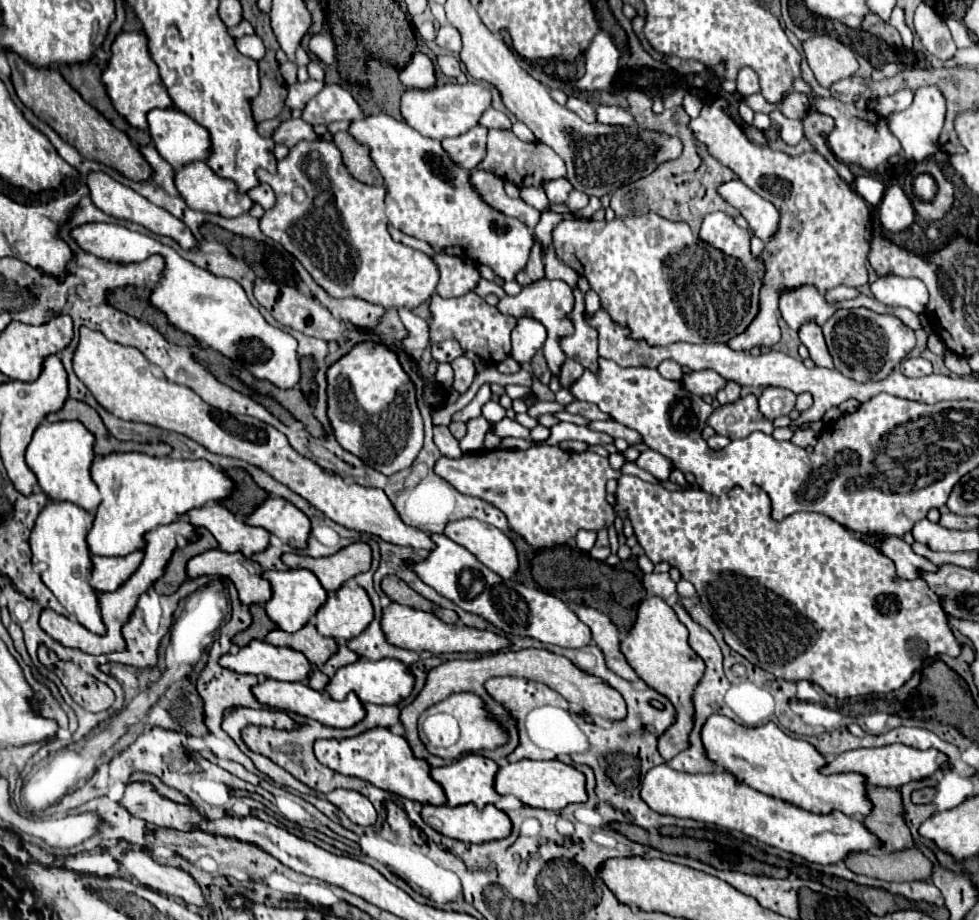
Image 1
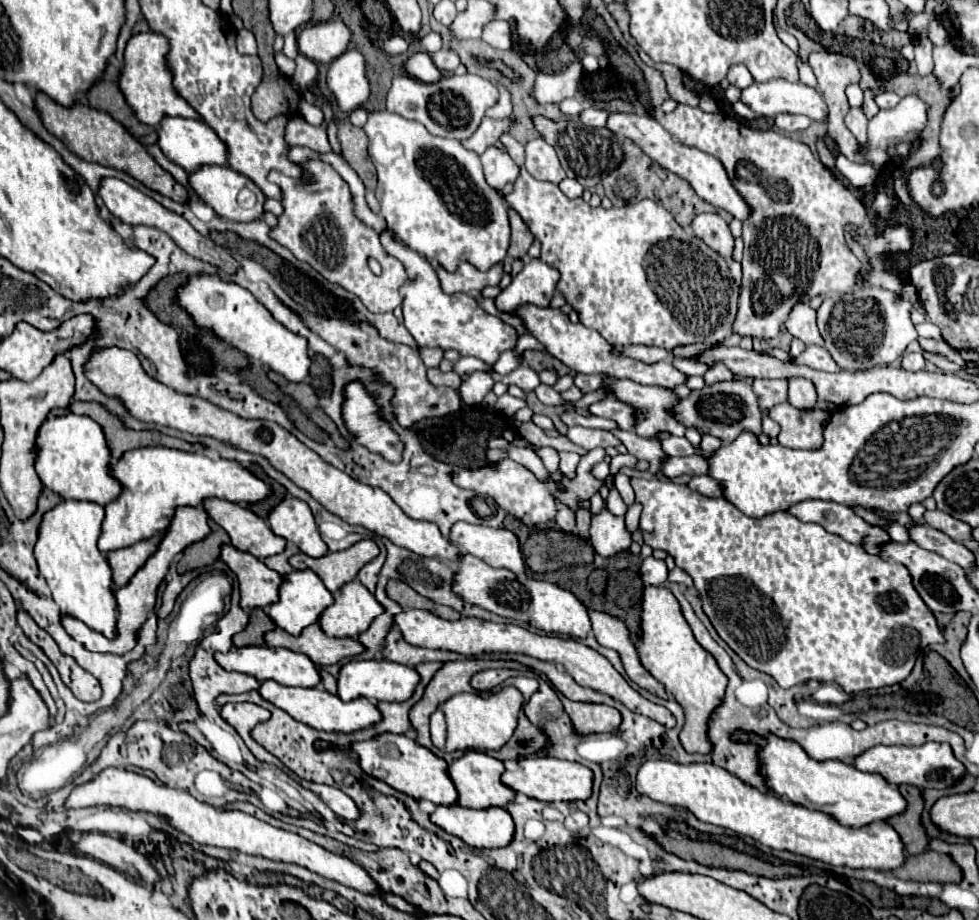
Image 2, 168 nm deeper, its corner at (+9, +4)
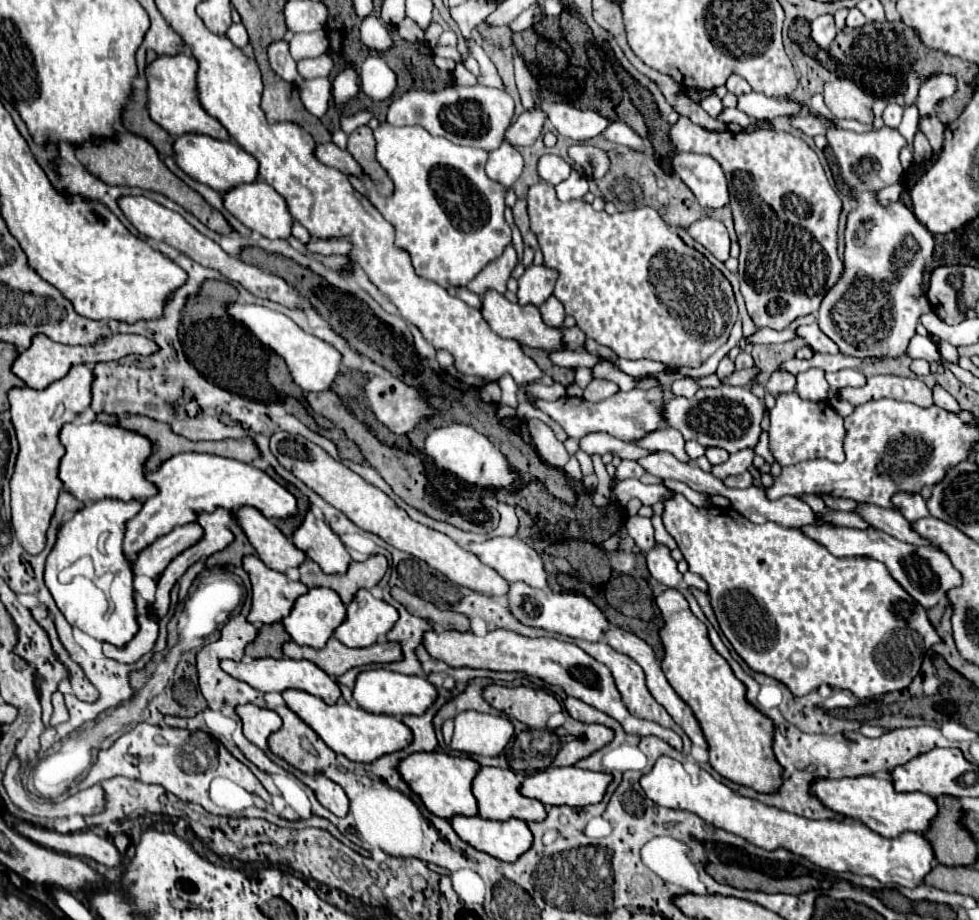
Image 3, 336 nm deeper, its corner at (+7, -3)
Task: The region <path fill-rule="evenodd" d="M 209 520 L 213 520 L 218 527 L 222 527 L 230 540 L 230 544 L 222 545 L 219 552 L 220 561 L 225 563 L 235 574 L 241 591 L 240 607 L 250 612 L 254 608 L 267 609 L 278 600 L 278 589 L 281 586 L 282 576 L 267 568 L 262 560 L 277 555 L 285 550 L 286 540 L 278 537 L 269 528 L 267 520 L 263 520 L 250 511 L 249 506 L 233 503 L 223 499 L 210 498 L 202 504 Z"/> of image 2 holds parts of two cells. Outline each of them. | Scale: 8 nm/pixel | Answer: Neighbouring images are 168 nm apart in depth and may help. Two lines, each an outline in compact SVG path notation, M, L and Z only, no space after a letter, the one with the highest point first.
M210 498L203 502L202 508L206 511L209 520L213 520L218 527L222 527L227 532L230 545L233 545L235 549L251 553L259 560L277 555L285 550L286 540L275 535L269 528L267 520L263 520L255 513L252 513L249 506L223 499Z
M230 544L221 546L218 559L233 571L239 582L240 607L244 611L250 612L254 608L267 609L278 600L282 576L267 568L262 560L251 553L239 551Z

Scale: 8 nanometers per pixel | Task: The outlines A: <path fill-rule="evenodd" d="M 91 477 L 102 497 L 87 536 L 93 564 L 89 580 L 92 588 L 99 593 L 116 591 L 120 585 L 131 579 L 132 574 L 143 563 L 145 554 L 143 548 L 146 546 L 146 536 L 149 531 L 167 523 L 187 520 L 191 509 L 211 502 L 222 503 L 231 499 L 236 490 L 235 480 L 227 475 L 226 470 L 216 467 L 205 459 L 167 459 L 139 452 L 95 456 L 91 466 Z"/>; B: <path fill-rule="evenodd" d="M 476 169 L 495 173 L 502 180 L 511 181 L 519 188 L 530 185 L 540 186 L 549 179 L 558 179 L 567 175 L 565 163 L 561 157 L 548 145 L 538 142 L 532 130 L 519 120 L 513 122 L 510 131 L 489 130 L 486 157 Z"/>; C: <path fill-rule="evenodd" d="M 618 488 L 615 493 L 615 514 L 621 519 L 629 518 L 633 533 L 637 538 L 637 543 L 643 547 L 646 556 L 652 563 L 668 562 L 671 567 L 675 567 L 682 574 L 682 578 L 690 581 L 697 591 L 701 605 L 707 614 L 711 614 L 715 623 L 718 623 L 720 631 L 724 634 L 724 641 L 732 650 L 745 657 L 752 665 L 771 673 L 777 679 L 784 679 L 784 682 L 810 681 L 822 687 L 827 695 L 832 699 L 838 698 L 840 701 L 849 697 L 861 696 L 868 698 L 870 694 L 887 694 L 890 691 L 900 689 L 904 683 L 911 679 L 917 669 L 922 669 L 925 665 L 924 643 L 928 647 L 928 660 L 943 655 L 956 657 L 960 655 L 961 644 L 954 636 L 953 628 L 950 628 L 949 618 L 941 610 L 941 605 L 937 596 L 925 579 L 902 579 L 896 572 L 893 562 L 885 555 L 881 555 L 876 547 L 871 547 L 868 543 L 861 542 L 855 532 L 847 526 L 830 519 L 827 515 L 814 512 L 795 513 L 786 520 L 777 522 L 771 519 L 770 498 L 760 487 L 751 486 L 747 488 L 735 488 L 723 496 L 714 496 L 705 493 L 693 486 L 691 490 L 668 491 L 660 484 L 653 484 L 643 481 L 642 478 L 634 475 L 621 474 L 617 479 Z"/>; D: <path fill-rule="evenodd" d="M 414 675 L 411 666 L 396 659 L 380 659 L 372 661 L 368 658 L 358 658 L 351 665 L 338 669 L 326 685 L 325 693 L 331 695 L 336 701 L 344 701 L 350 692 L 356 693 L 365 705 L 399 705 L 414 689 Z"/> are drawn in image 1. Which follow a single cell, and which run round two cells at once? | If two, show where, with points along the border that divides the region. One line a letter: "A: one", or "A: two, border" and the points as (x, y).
A: two, border (142, 550), (133, 550), (123, 555), (92, 555)
B: two, border (511, 129), (518, 138), (526, 142), (537, 142)
C: one
D: one

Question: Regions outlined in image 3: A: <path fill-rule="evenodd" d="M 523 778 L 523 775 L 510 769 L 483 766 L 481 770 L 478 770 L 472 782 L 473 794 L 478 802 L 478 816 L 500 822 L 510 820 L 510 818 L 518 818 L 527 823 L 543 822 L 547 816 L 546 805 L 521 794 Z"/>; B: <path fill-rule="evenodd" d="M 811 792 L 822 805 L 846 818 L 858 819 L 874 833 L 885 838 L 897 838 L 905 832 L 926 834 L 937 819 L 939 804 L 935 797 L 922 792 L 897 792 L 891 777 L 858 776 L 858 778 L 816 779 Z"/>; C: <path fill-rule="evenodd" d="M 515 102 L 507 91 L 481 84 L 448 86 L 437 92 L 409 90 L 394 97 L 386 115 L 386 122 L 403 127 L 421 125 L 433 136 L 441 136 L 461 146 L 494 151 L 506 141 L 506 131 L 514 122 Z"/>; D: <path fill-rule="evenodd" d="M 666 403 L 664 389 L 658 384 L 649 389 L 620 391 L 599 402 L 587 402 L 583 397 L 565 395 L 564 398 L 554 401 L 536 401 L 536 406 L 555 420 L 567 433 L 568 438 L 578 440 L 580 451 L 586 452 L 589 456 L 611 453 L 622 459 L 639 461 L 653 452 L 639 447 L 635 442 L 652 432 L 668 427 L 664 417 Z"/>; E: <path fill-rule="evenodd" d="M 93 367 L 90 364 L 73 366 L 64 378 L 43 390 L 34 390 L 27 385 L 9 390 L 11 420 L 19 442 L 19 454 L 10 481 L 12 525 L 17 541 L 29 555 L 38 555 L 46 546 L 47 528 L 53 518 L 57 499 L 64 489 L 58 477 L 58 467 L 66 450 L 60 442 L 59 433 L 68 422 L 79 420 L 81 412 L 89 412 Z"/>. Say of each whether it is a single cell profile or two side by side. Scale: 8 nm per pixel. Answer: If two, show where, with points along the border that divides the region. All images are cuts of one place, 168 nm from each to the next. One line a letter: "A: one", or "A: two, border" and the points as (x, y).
A: one
B: one
C: one
D: two, border (578, 440), (591, 432), (603, 432), (634, 443)
E: one

